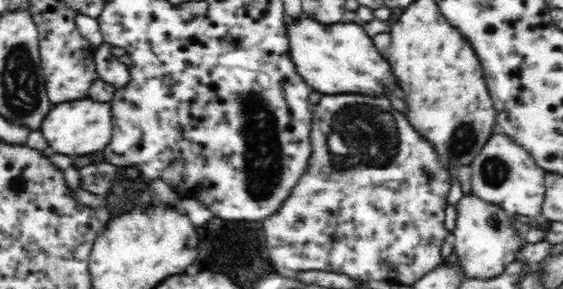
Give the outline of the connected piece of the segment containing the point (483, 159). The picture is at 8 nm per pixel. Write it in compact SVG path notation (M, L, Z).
M493 133L470 163L472 191L481 199L497 205L509 215L538 217L544 209L544 177L547 172L539 167L523 146L508 135Z

